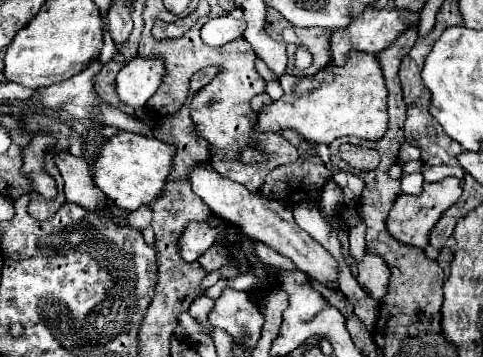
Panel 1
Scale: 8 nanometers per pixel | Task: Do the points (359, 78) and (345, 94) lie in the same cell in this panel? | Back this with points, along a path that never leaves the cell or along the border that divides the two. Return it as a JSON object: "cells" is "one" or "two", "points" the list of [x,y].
{"cells":"one","points":[[348,84]]}

